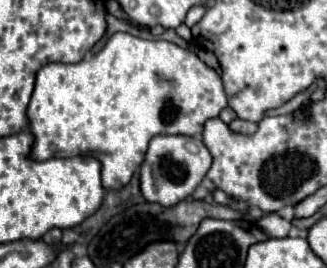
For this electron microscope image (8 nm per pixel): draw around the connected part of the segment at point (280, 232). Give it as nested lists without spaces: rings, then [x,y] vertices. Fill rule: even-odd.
[[[275,212],[261,216],[261,218],[257,220],[257,226],[259,226],[267,236],[271,236],[271,238],[283,238],[283,236],[289,234],[289,228],[291,228],[289,220],[281,218],[281,216],[275,214]]]

